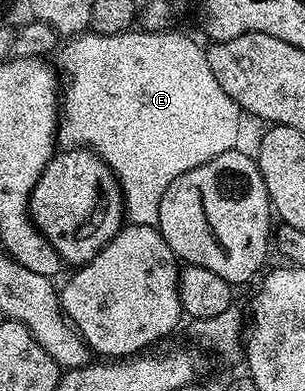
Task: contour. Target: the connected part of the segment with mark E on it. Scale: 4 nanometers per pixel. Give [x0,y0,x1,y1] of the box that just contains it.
[56,28,243,226]

